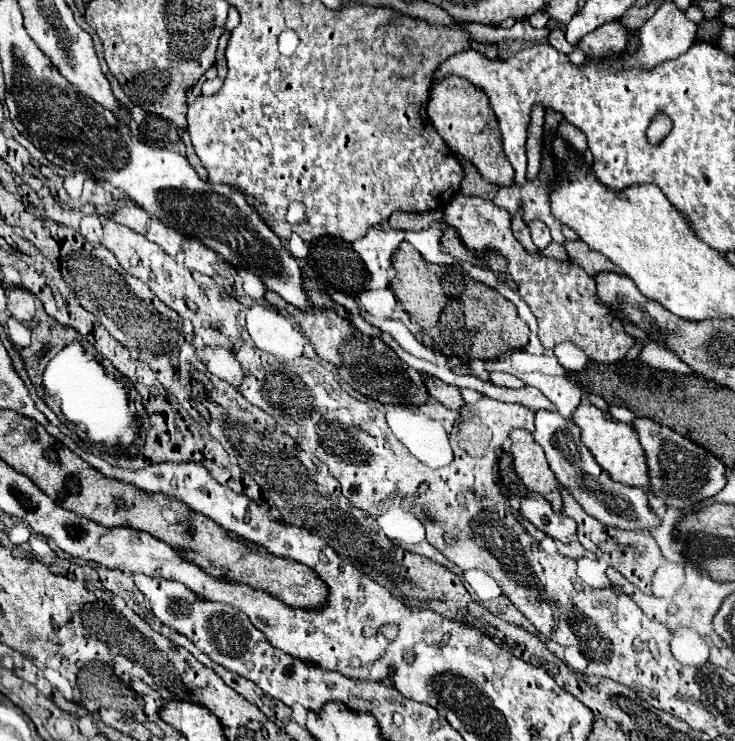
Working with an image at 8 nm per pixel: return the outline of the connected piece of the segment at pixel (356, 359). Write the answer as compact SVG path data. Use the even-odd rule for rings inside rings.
M286 305L286 311L296 319L300 331L310 339L318 357L322 357L328 363L334 363L338 375L358 393L372 397L380 403L392 403L392 405L426 403L428 391L424 389L422 375L416 369L406 367L406 363L400 361L400 357L390 347L386 347L378 337L362 335L348 319L336 315L330 309L314 307L312 311L310 309L300 311L292 305Z

